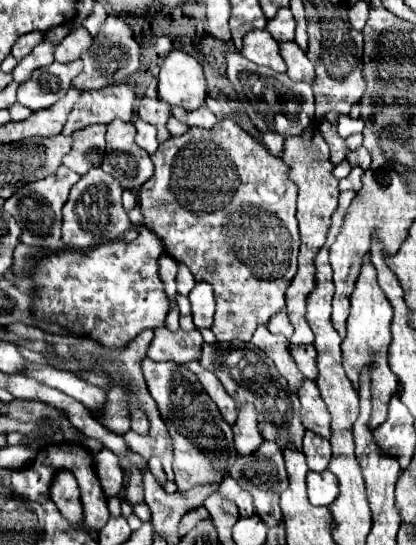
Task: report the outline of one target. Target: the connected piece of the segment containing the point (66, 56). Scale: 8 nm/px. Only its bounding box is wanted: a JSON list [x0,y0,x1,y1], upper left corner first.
[54,26,94,62]

